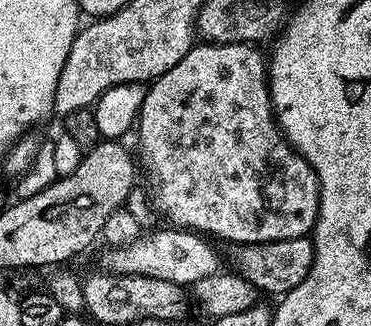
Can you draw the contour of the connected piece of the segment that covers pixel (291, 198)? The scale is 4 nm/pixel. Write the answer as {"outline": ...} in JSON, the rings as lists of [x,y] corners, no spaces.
{"outline":[[[197,42],[162,77],[153,79],[145,93],[145,100],[135,128],[134,136],[140,142],[140,155],[138,151],[138,163],[141,168],[148,170],[148,191],[152,194],[152,207],[164,219],[169,219],[171,226],[185,231],[203,233],[205,236],[217,235],[220,239],[229,239],[232,243],[244,243],[243,245],[259,245],[261,243],[273,243],[279,239],[293,239],[308,235],[315,228],[316,218],[320,212],[320,182],[314,173],[314,169],[298,152],[293,149],[291,143],[284,138],[284,132],[280,130],[276,122],[276,113],[272,110],[272,92],[270,90],[270,67],[266,62],[259,46],[250,43],[210,43]]]}

